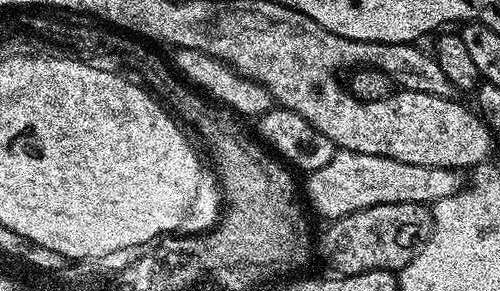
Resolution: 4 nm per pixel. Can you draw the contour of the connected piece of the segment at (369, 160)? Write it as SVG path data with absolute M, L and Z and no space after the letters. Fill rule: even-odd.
M337 150L334 158L330 158L326 166L322 166L322 170L307 173L306 180L308 200L312 203L313 210L318 215L325 216L325 221L331 222L379 204L437 204L442 198L450 198L461 191L460 176L461 173L455 168L410 166L394 158Z

